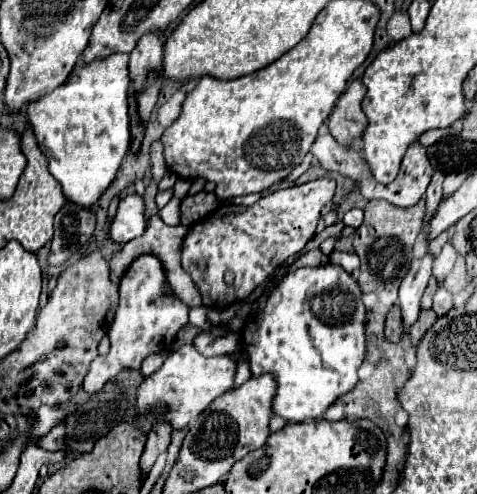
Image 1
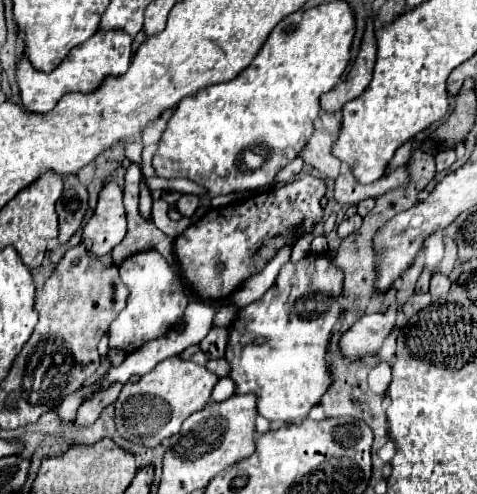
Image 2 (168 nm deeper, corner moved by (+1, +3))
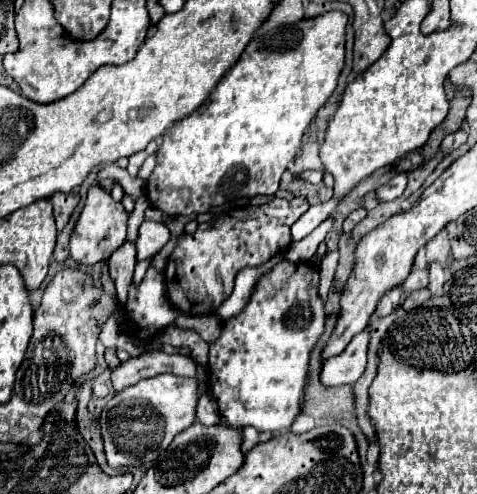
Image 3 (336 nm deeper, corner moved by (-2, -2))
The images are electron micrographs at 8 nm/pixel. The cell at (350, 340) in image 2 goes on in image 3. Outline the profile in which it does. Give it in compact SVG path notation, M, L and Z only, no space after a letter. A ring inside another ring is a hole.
M369 328L357 334L351 344L339 356L333 356L325 362L321 370L321 384L325 388L355 384L365 372L367 364L367 344L369 344Z

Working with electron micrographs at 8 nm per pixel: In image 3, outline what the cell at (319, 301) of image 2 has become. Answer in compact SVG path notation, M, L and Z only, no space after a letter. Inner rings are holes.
M281 260L255 284L245 308L223 322L221 336L209 344L207 372L211 372L207 384L217 402L219 414L235 428L253 426L257 432L289 430L301 410L301 390L307 380L309 354L317 338L325 330L325 308L317 296L319 272L311 262Z

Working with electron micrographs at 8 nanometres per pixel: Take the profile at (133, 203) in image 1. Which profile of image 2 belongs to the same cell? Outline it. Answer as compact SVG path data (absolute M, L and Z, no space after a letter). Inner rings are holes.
M114 181L106 183L98 197L98 207L86 223L82 241L94 255L110 253L126 235L126 209L124 193Z

